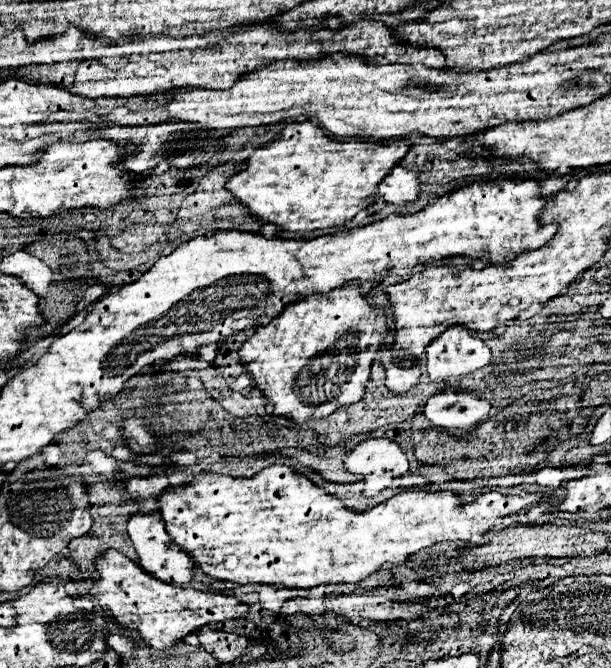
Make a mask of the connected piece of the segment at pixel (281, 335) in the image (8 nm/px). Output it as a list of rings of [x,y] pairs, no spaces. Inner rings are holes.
[[[349,282],[331,290],[327,296],[299,298],[293,304],[287,304],[279,316],[275,316],[267,326],[255,330],[255,334],[241,346],[239,360],[247,364],[255,388],[259,388],[273,404],[273,414],[289,416],[303,424],[309,418],[327,418],[337,408],[361,400],[369,380],[371,362],[387,336],[387,316],[383,308],[373,306],[367,296],[361,294],[357,282]]]

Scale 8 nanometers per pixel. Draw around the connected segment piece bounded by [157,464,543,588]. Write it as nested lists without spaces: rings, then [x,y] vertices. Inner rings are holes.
[[[271,464],[267,468],[263,468],[259,474],[251,476],[251,478],[233,478],[233,476],[223,476],[223,474],[215,474],[215,472],[199,472],[193,476],[193,480],[189,484],[183,484],[183,486],[173,486],[173,488],[167,488],[159,498],[159,512],[161,512],[161,518],[165,522],[165,528],[169,532],[169,536],[173,538],[173,542],[183,548],[195,562],[197,566],[211,578],[217,578],[217,580],[231,580],[231,582],[237,582],[237,584],[269,584],[269,586],[279,586],[279,588],[313,588],[313,586],[319,586],[319,584],[359,584],[363,578],[367,578],[369,574],[381,570],[385,564],[403,564],[411,554],[423,550],[423,548],[429,548],[437,542],[445,542],[445,540],[463,540],[463,542],[469,542],[473,536],[481,536],[485,532],[489,532],[495,524],[497,518],[503,518],[503,516],[509,516],[509,514],[517,514],[521,512],[523,508],[531,508],[533,504],[537,504],[539,500],[543,498],[541,492],[521,492],[521,494],[501,494],[501,492],[495,492],[495,490],[489,490],[489,492],[483,492],[479,494],[473,502],[469,504],[463,504],[461,498],[451,492],[451,490],[443,490],[443,492],[425,492],[421,488],[415,488],[415,490],[403,490],[399,494],[395,494],[393,498],[389,498],[387,502],[381,502],[365,512],[357,512],[357,510],[351,510],[351,508],[345,508],[343,506],[343,500],[333,496],[333,494],[327,494],[321,486],[313,484],[307,476],[299,474],[293,466],[287,466],[287,464]]]

